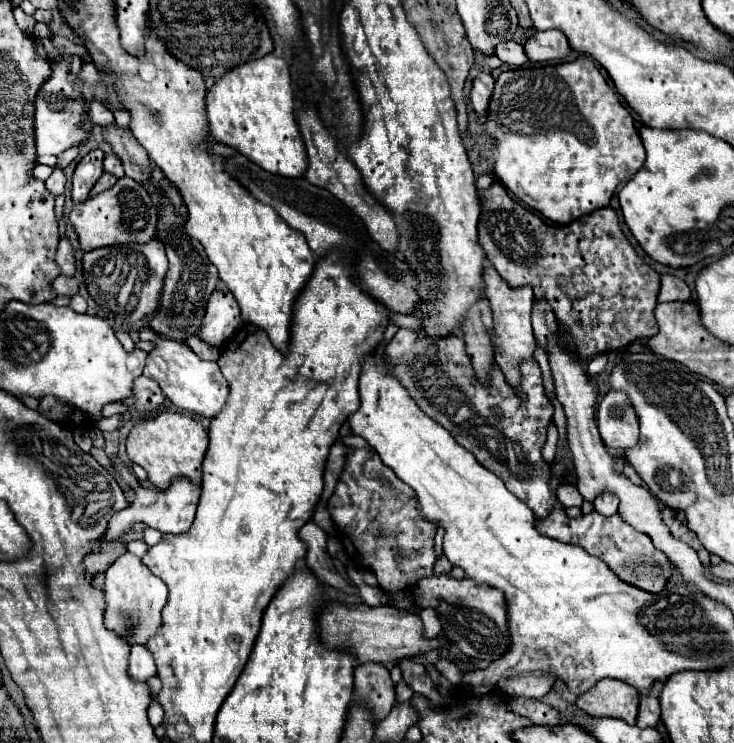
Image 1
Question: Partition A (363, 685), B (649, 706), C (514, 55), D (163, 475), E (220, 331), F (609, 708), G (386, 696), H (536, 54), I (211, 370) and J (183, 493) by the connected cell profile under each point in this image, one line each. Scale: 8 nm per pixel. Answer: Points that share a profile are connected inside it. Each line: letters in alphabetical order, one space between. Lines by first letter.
A G
B
C
D
E
F
H
I
J

